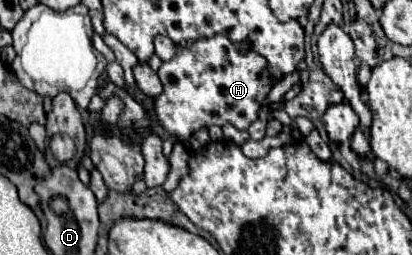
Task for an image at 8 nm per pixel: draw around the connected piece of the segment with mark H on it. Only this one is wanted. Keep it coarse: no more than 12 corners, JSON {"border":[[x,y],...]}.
{"border":[[248,40],[176,44],[152,98],[166,134],[246,130],[278,84]]}

